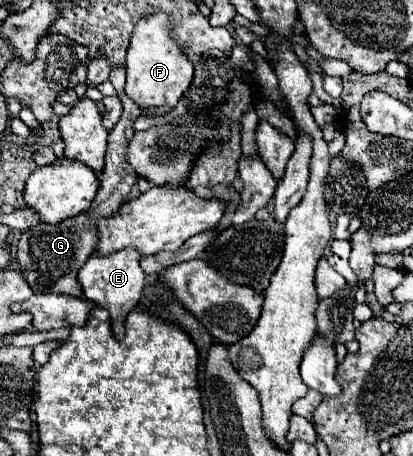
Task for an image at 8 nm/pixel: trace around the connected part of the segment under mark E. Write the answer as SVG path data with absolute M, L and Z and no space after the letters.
M122 249L116 251L108 257L100 257L100 255L92 255L84 267L78 273L78 281L84 289L84 297L104 309L108 309L110 313L110 321L112 321L112 333L116 339L124 339L124 321L126 315L136 307L142 289L144 289L144 271L138 265L140 255L134 249Z

